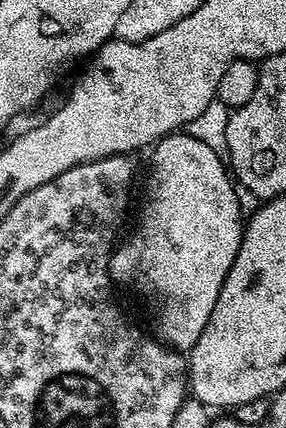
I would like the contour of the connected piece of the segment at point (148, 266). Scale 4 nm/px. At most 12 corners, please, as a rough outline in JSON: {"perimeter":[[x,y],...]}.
{"perimeter":[[156,140],[117,284],[160,306],[187,353],[238,257],[245,220],[225,160]]}

